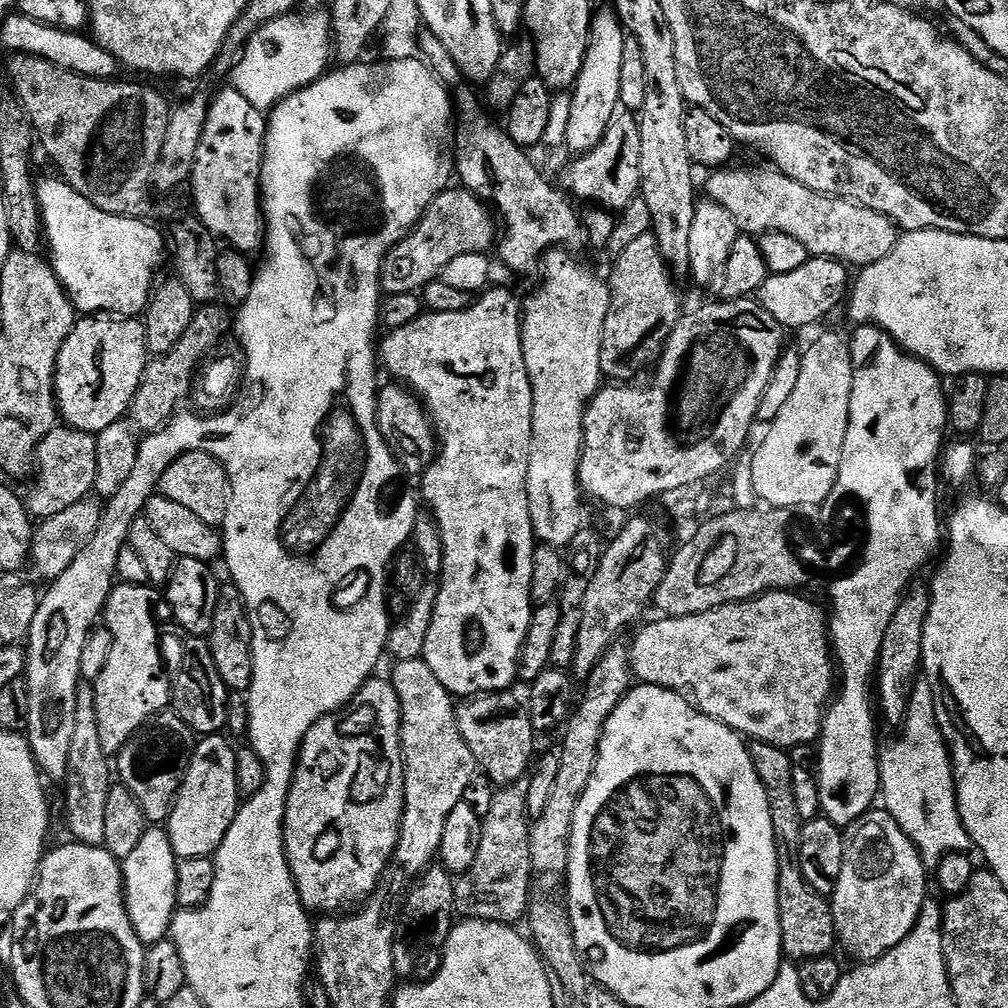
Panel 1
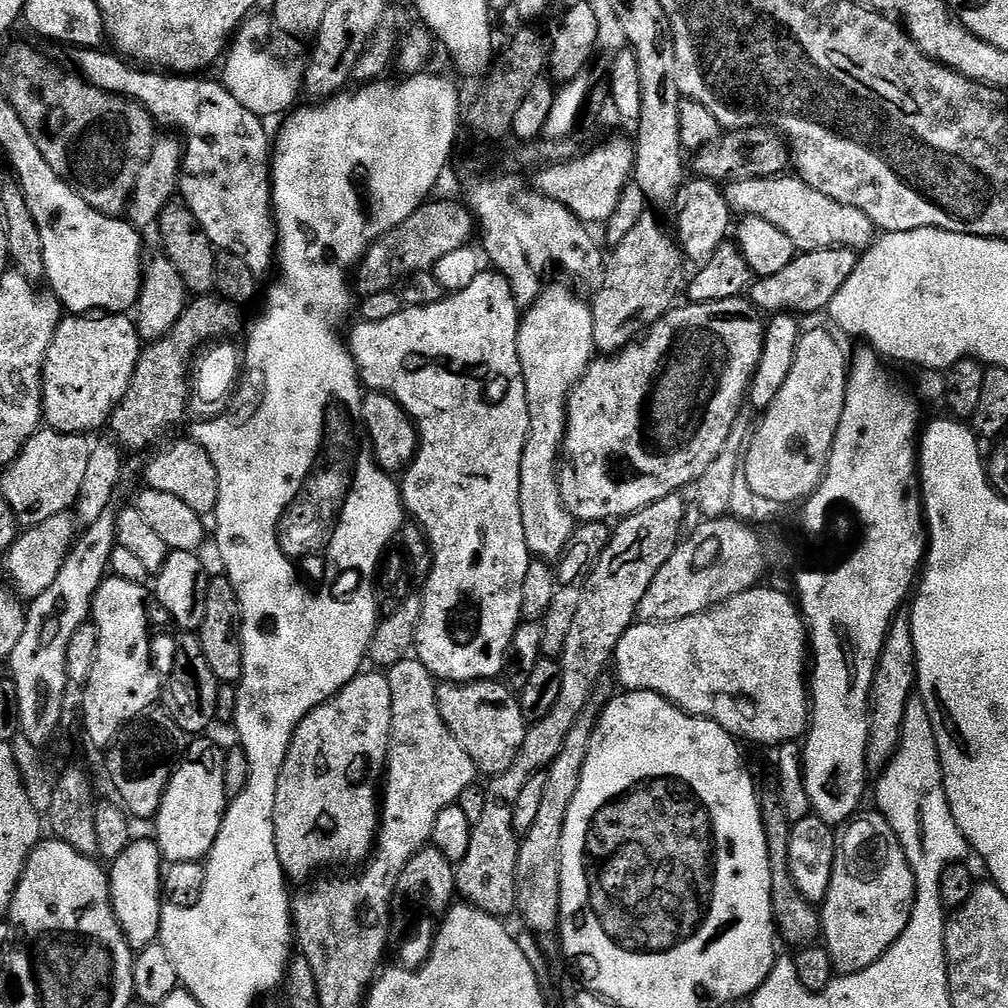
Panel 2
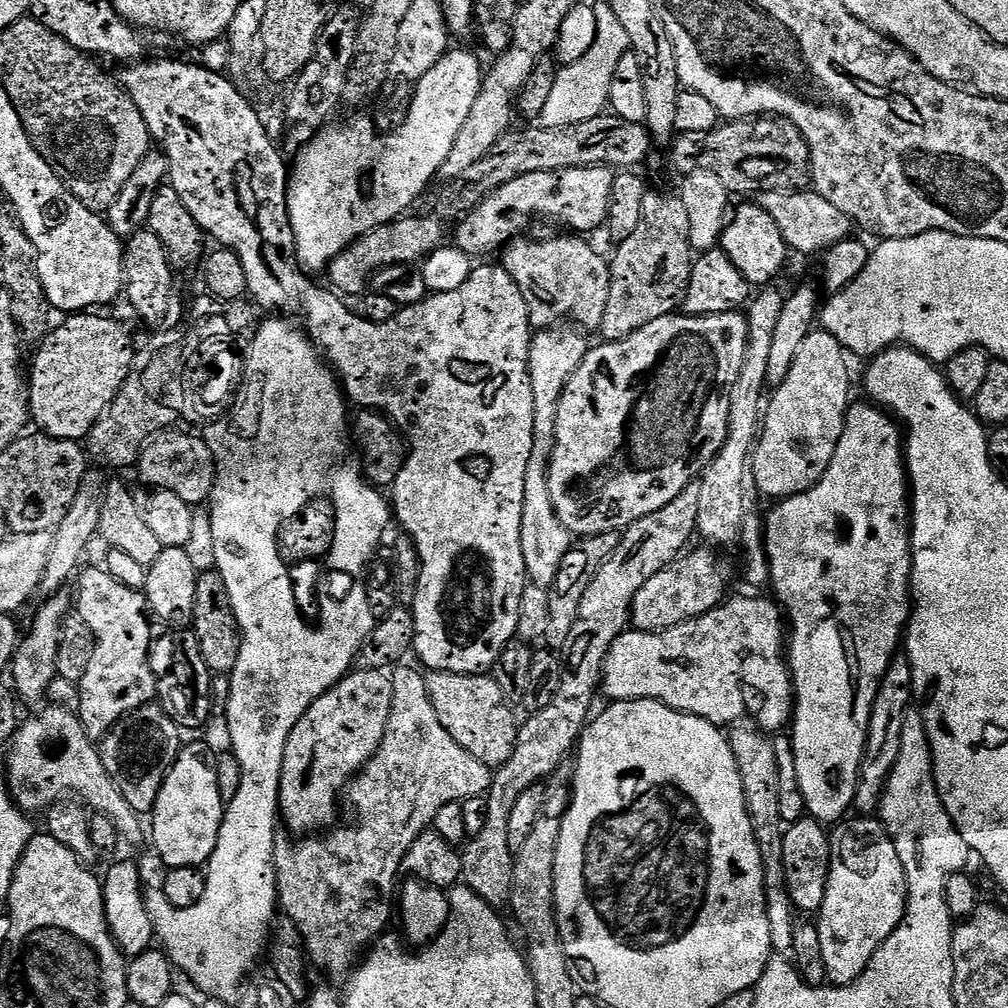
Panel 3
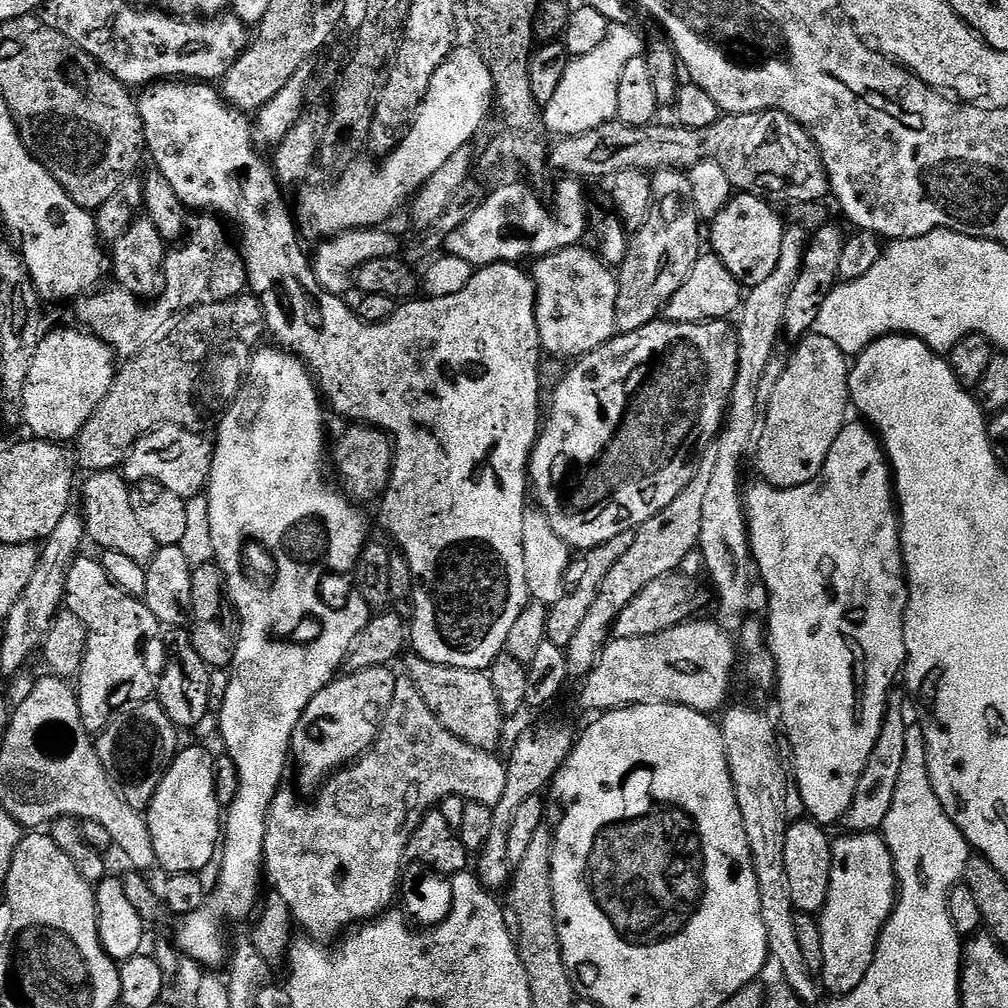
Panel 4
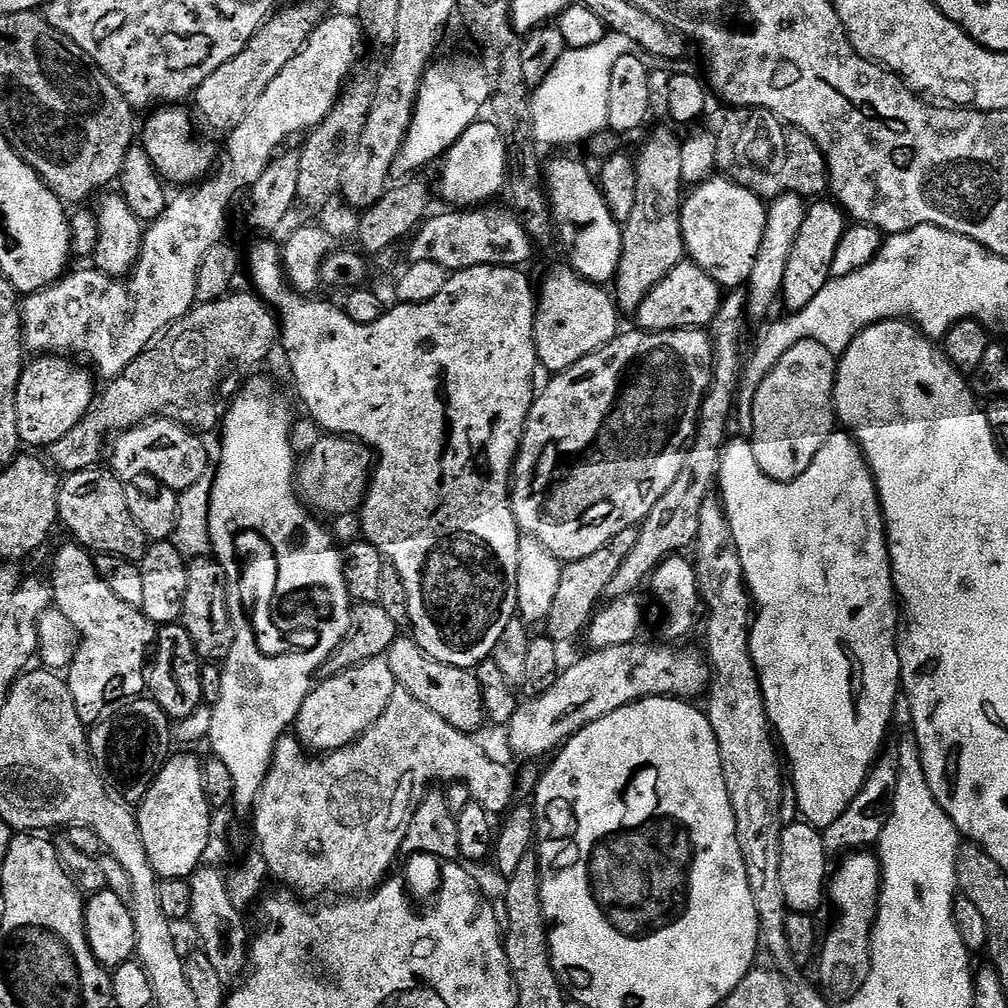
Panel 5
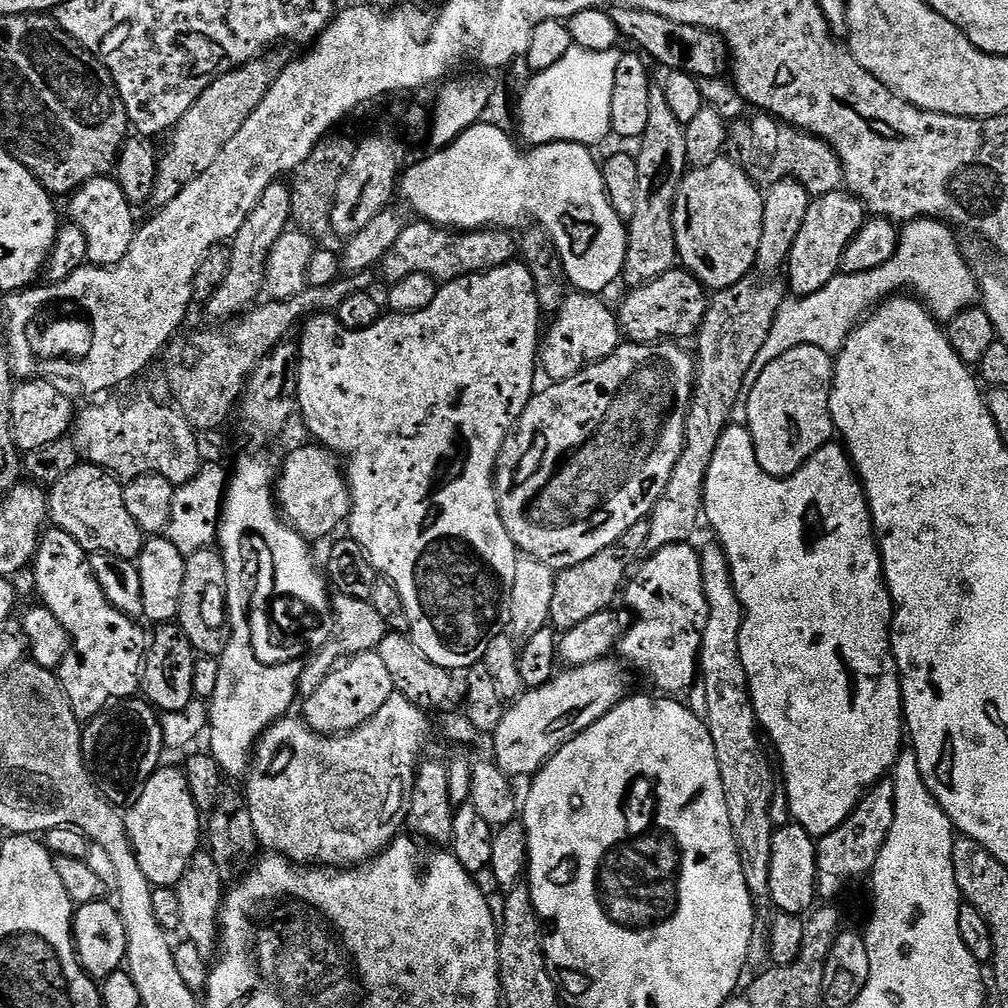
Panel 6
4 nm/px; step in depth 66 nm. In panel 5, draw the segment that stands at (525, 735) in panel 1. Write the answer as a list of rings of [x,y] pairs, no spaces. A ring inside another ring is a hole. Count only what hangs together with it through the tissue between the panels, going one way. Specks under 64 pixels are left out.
[[[408,634],[397,635],[386,659],[390,666],[390,674],[394,674],[397,685],[410,690],[410,694],[414,694],[414,698],[418,698],[422,706],[434,710],[438,718],[446,718],[450,726],[454,726],[460,732],[476,734],[476,731],[486,724],[483,688],[480,687],[475,671],[455,668],[430,658]]]

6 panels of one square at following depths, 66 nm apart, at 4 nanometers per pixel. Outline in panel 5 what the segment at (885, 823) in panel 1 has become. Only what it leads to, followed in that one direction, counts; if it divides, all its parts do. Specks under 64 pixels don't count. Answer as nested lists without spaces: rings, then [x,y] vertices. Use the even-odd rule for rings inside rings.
[[[861,850],[845,855],[840,864],[840,869],[835,869],[830,880],[830,904],[836,907],[836,921],[828,932],[828,937],[823,937],[822,947],[818,952],[818,965],[820,964],[819,987],[825,996],[832,1002],[849,1000],[866,982],[872,969],[872,927],[876,925],[876,912],[880,909],[880,874],[879,859],[871,851]]]

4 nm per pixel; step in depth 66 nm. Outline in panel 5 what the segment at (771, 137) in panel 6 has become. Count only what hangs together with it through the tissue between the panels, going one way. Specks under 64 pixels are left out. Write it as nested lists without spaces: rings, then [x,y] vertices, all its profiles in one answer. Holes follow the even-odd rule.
[[[732,108],[714,128],[714,135],[719,171],[765,202],[789,194],[820,198],[829,191],[828,164],[820,147],[802,129],[788,124],[773,112],[764,108]]]

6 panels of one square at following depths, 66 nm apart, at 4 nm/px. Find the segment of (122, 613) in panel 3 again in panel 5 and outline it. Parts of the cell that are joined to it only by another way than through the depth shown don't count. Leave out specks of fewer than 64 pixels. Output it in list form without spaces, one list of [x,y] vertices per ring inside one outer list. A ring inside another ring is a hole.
[[[67,542],[56,552],[52,560],[52,602],[59,612],[74,624],[74,630],[80,635],[78,654],[73,664],[67,668],[66,683],[74,698],[78,718],[91,726],[121,711],[129,702],[143,697],[146,692],[146,665],[150,660],[150,649],[153,647],[158,631],[157,625],[145,618],[144,613],[134,604],[122,602],[110,586],[98,574],[93,553],[80,547],[75,542]]]

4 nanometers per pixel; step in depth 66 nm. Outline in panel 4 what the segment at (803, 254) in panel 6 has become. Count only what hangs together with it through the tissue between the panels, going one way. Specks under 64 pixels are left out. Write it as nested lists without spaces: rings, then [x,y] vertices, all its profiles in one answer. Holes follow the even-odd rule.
[[[824,222],[815,229],[812,241],[804,252],[804,261],[800,264],[800,273],[795,273],[792,281],[793,289],[787,299],[783,335],[789,336],[792,342],[799,342],[815,329],[818,322],[818,310],[822,302],[832,293],[838,283],[840,271],[838,262],[842,258],[846,232],[836,224]]]

